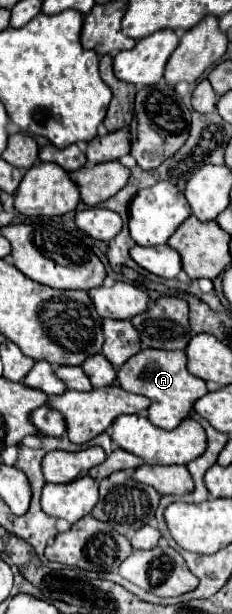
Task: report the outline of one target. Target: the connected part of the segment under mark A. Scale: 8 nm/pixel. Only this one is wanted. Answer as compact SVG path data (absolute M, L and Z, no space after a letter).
M146 348L142 352L138 352L136 356L132 356L132 360L126 360L124 366L118 368L116 374L118 386L134 392L134 394L144 394L152 400L150 408L148 408L148 420L164 430L172 430L180 424L180 420L184 420L192 408L192 404L204 396L206 384L204 380L192 376L186 370L186 354L182 350L174 350L174 352L164 352L164 350L152 350Z

